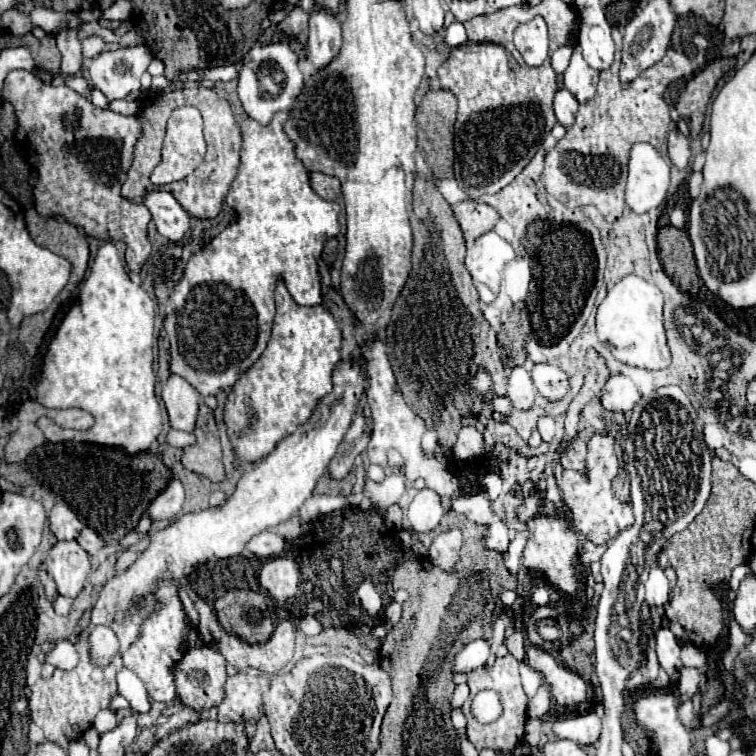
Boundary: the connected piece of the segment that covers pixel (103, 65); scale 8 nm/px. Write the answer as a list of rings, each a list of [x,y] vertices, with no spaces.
[[[147,45],[103,51],[89,67],[91,83],[109,101],[137,95],[141,91],[141,75],[151,61],[153,53]]]

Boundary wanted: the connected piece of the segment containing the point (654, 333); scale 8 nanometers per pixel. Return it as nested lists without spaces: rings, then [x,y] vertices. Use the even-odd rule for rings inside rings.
[[[627,275],[615,283],[597,309],[597,337],[607,343],[611,355],[627,365],[641,369],[665,369],[671,353],[663,329],[663,295],[649,281]]]

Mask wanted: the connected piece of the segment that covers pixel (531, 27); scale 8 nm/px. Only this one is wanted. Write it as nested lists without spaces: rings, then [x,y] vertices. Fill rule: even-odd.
[[[535,17],[531,23],[517,27],[515,47],[519,49],[527,65],[541,65],[549,55],[545,21],[541,17]]]

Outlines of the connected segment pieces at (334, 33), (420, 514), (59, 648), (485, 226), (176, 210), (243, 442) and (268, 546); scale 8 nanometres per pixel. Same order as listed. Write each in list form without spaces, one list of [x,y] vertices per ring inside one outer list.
[[[319,7],[309,19],[309,47],[307,55],[315,69],[327,67],[341,47],[341,21],[329,11]]]
[[[433,489],[417,491],[415,499],[407,509],[407,517],[415,533],[425,533],[437,527],[443,515],[445,515],[445,509],[441,507],[441,497]]]
[[[67,639],[57,641],[45,659],[45,663],[55,665],[57,669],[73,669],[77,665],[77,661],[79,661],[79,653],[77,653],[75,645]]]
[[[471,199],[455,203],[451,209],[457,217],[457,223],[461,225],[461,231],[465,235],[467,243],[471,243],[479,235],[491,231],[493,225],[499,219],[499,213],[491,205],[477,203],[477,201],[471,201]]]
[[[147,193],[145,205],[153,215],[157,231],[171,241],[181,241],[191,225],[191,215],[177,203],[177,199],[171,193]]]
[[[277,279],[275,303],[277,315],[267,349],[231,387],[225,403],[229,439],[237,459],[249,463],[269,455],[283,437],[293,433],[301,423],[307,423],[317,403],[333,389],[331,377],[341,359],[341,329],[327,309],[321,305],[297,305],[281,279]]]
[[[259,533],[249,541],[249,549],[263,559],[279,557],[285,551],[285,539],[277,533]]]

